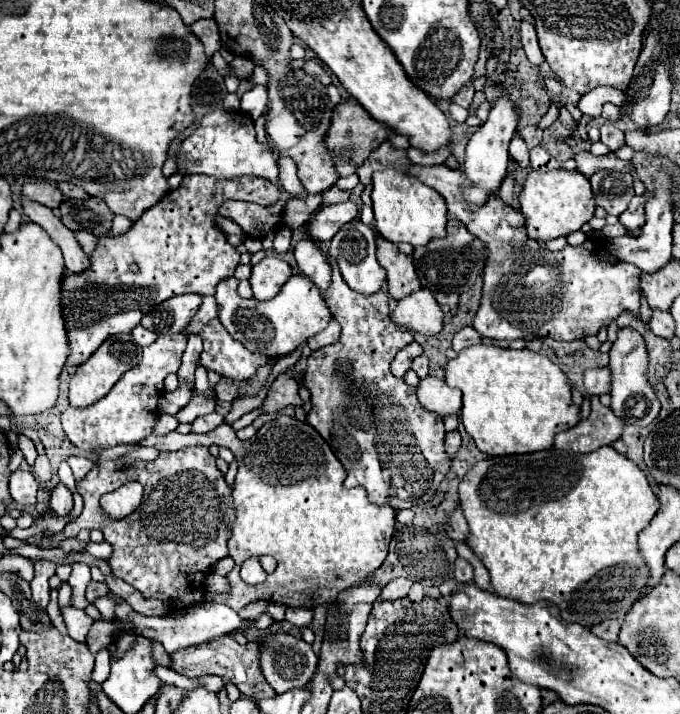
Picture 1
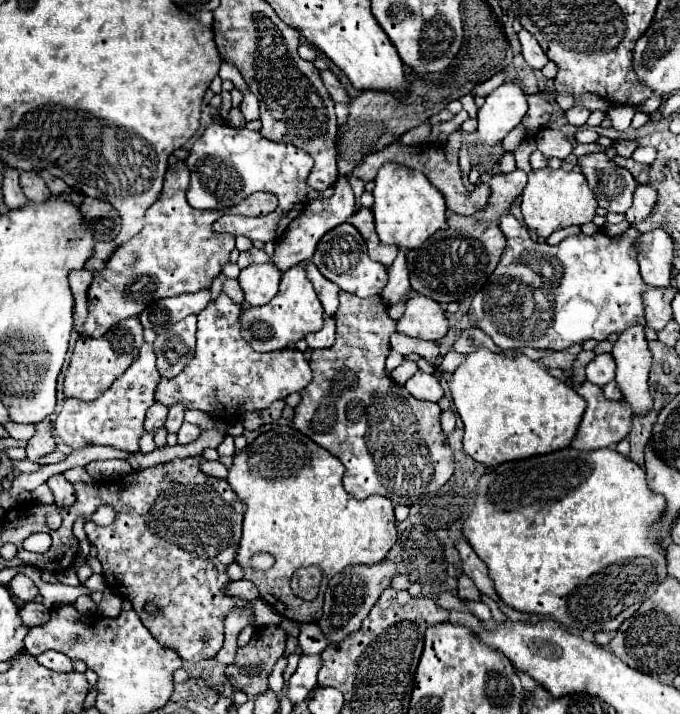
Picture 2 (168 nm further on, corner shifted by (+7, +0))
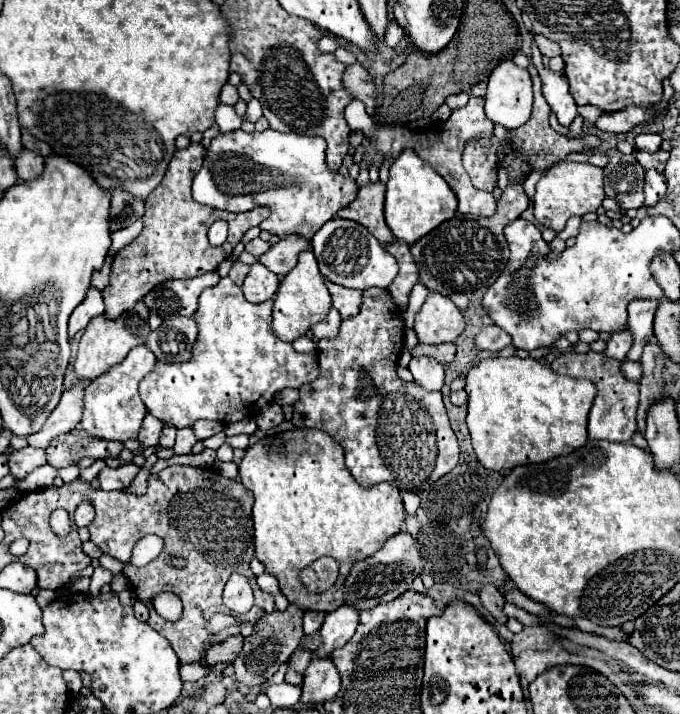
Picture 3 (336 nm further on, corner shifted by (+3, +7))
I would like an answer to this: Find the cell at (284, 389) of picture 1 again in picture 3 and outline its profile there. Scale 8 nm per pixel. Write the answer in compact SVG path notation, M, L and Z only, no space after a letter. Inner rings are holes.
M270 403L266 405L260 415L256 417L256 423L260 429L272 429L276 425L280 425L284 421L284 415L282 415L282 409L278 403Z

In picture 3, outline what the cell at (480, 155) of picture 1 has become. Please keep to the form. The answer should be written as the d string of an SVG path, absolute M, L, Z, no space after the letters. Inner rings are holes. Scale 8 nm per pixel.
M510 59L500 61L488 77L484 101L490 121L506 129L524 125L532 113L532 79L528 69L518 67Z

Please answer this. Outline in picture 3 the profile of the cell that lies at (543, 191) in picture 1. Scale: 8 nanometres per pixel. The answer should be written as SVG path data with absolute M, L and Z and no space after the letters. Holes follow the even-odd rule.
M562 161L552 165L542 179L536 183L536 195L534 195L534 217L554 229L562 231L566 227L566 221L572 215L586 215L588 211L596 211L602 205L604 199L604 173L600 167L594 167L590 163L570 163Z

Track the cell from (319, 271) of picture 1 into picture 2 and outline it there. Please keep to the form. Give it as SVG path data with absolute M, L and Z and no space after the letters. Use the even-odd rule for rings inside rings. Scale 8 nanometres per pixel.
M308 262L308 264L306 264L306 274L308 274L310 282L314 284L314 290L316 290L318 298L320 298L320 302L322 302L322 306L324 306L324 312L326 312L328 316L334 316L334 312L336 312L336 308L338 308L338 290L340 290L340 288L338 288L334 282L330 282L328 278L324 278L324 276L320 274L320 270L316 268L314 262Z

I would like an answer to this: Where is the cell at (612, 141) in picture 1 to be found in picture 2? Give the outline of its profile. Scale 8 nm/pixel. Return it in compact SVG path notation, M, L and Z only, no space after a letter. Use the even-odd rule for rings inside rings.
M612 140L612 148L616 150L618 156L624 156L624 158L630 158L632 152L636 150L636 144L632 140Z

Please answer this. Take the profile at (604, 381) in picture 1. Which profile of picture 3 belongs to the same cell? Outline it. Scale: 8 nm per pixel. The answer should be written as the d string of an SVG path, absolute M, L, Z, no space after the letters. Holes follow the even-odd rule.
M626 327L626 329L622 329L622 331L612 333L604 355L606 355L606 357L614 357L614 359L618 359L618 361L624 361L630 345L632 345L632 333L630 333L628 327Z

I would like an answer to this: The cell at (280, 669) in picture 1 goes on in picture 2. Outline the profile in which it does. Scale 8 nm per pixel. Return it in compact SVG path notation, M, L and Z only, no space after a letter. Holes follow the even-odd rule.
M282 656L282 658L274 664L274 668L272 668L270 676L268 676L268 684L270 684L270 690L272 690L274 694L278 694L278 692L284 688L284 668L286 668L286 664L288 664L288 658Z

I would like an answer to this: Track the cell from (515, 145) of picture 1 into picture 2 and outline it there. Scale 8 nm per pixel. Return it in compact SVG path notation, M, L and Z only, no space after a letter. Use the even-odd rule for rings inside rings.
M520 168L502 176L492 176L486 172L480 174L480 182L486 182L492 188L492 194L488 198L486 208L478 214L478 218L452 214L448 216L446 230L438 230L422 246L408 250L412 290L436 300L438 304L460 302L464 298L474 296L484 286L488 276L494 272L506 246L500 228L496 228L496 216L500 216L500 212L508 212L514 198L522 194L526 180L526 172Z

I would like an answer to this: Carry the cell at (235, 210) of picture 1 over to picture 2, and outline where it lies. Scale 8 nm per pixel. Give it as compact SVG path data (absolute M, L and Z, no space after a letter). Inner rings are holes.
M212 122L204 134L194 142L190 148L188 158L184 160L190 168L190 190L188 190L188 204L194 208L216 208L224 210L232 204L238 204L244 196L256 190L270 190L278 196L278 208L268 216L230 216L224 214L214 224L216 232L230 232L234 236L248 236L252 242L268 242L282 236L290 220L298 216L304 204L312 198L320 198L320 194L304 182L310 168L312 158L292 146L292 144L276 144L264 140L260 132L250 132L246 128L232 128L230 124Z

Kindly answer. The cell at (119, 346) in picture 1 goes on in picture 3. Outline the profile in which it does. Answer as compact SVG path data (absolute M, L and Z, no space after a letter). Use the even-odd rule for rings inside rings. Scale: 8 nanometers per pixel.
M138 301L136 307L122 313L118 319L108 319L106 315L94 317L88 323L88 327L84 329L84 335L82 335L80 347L78 347L78 355L74 361L74 369L78 373L78 379L92 381L92 379L100 377L102 373L106 373L110 367L118 365L128 355L130 349L134 349L146 341L148 331L150 331L148 307L144 305L144 301Z

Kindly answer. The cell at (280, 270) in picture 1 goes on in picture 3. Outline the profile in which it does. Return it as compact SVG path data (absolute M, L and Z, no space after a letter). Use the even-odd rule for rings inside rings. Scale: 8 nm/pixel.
M258 261L252 265L248 277L244 279L242 291L246 301L250 303L262 303L274 297L276 289L278 289L278 277L274 273L270 273L266 267L262 267Z

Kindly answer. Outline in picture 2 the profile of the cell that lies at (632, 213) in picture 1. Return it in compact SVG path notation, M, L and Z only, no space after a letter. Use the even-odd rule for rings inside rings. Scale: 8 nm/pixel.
M638 186L634 190L634 202L632 202L630 210L626 212L626 220L630 224L642 222L652 212L654 202L656 202L656 190L652 186Z

